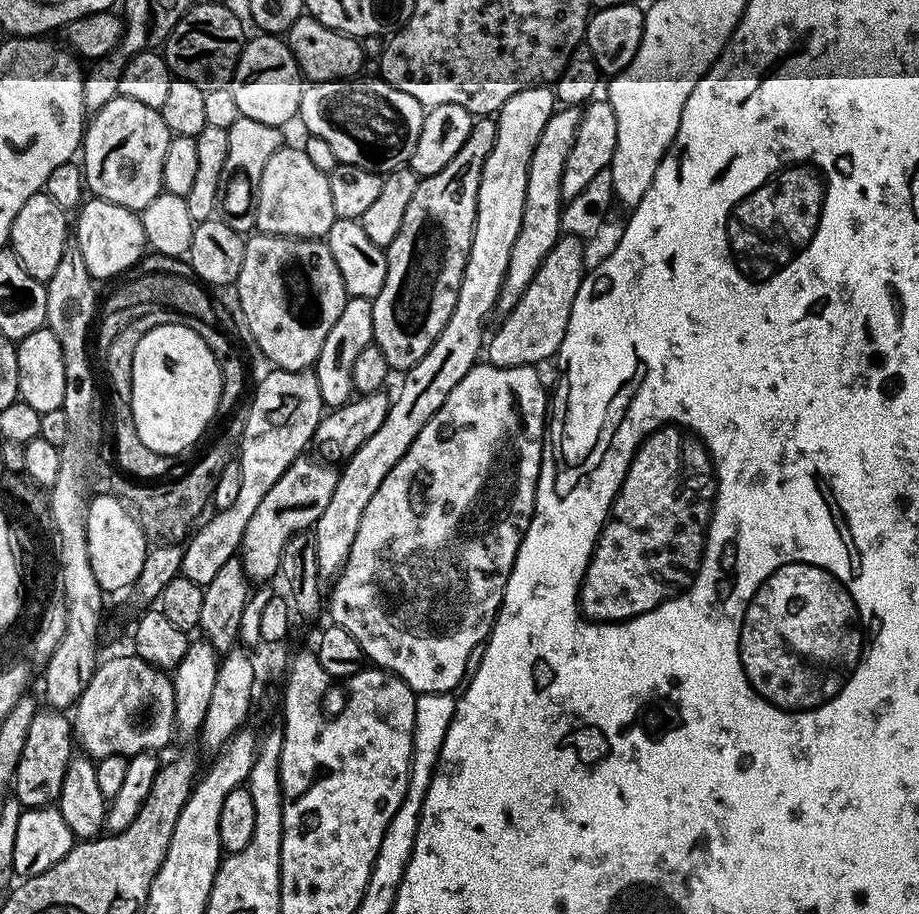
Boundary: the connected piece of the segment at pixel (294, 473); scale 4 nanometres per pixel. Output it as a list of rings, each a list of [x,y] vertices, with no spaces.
[[[305,454],[289,466],[286,474],[274,482],[274,487],[262,498],[258,510],[246,526],[246,534],[240,543],[244,572],[252,582],[268,582],[280,570],[283,548],[296,533],[307,533],[322,518],[322,510],[330,503],[336,485],[337,469],[331,463],[321,462]]]

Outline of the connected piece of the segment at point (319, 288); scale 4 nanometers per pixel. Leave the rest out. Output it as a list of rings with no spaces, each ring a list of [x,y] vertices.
[[[252,234],[244,241],[244,257],[242,258],[242,270],[238,274],[234,285],[238,298],[242,302],[242,314],[246,318],[246,326],[250,326],[250,334],[254,342],[258,342],[260,356],[268,359],[269,365],[286,370],[302,370],[312,368],[316,363],[318,354],[322,354],[322,342],[326,342],[326,334],[330,334],[330,326],[338,322],[338,314],[342,314],[342,306],[346,306],[349,294],[342,282],[342,274],[338,274],[338,262],[334,262],[334,254],[330,254],[327,243],[323,239],[307,240],[297,236],[275,236],[274,234]]]

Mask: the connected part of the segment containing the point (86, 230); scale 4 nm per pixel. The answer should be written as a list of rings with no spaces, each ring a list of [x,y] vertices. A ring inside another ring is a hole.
[[[92,198],[87,201],[79,209],[78,215],[80,217],[75,217],[74,220],[74,242],[78,246],[78,250],[82,250],[82,262],[86,262],[86,270],[90,275],[93,276],[97,281],[100,280],[108,280],[111,278],[111,276],[116,276],[119,274],[119,272],[124,272],[127,270],[127,268],[132,268],[135,266],[136,263],[140,260],[140,255],[143,254],[143,252],[146,252],[146,241],[144,239],[144,227],[142,226],[142,222],[140,221],[139,215],[133,209],[131,208],[123,208],[122,206],[118,206],[114,202],[110,202],[109,200],[101,200],[99,198]]]

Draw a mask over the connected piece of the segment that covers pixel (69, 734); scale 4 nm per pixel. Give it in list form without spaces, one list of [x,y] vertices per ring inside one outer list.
[[[40,710],[30,722],[30,734],[26,734],[14,781],[14,799],[21,809],[46,808],[60,799],[62,778],[66,778],[66,766],[74,755],[74,724],[64,716],[67,715],[60,710]]]

